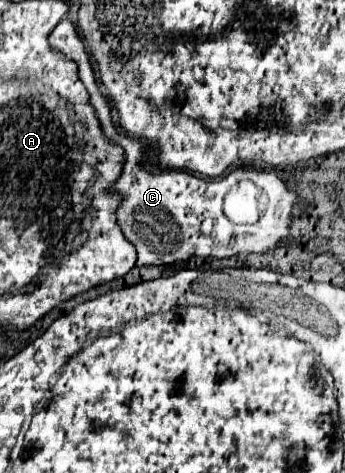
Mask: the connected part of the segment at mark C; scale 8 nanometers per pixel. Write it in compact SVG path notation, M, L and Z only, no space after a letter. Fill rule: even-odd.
M64 19L60 21L54 31L48 37L48 43L52 49L60 51L62 55L70 57L74 63L78 63L80 69L80 81L84 83L86 91L90 93L90 105L96 111L96 117L100 121L102 133L114 141L118 147L124 149L124 169L118 177L118 181L112 185L112 193L118 193L122 197L118 205L118 225L124 233L124 237L134 243L138 251L138 265L170 265L176 261L184 261L192 255L200 257L230 257L236 253L264 253L272 249L276 243L288 239L288 223L292 215L292 205L298 201L296 193L290 191L274 173L266 171L232 171L228 177L222 179L200 179L194 175L188 175L186 171L166 170L162 172L150 172L140 169L142 149L144 145L136 139L130 139L126 135L120 135L112 123L108 99L98 91L96 79L86 55L86 49L74 29L74 25ZM250 179L254 181L268 197L266 211L260 215L260 231L246 231L240 233L240 227L234 225L222 211L226 193L238 185L240 181Z

